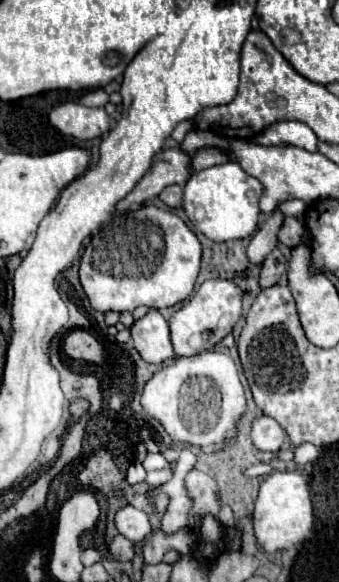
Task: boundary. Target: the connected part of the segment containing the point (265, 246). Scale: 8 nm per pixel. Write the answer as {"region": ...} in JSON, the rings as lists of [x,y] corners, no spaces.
{"region":[[[276,211],[264,225],[262,229],[252,237],[250,245],[248,245],[248,259],[254,265],[262,265],[264,259],[268,257],[268,253],[272,253],[272,249],[278,243],[278,229],[284,221],[284,215],[280,211]]]}

